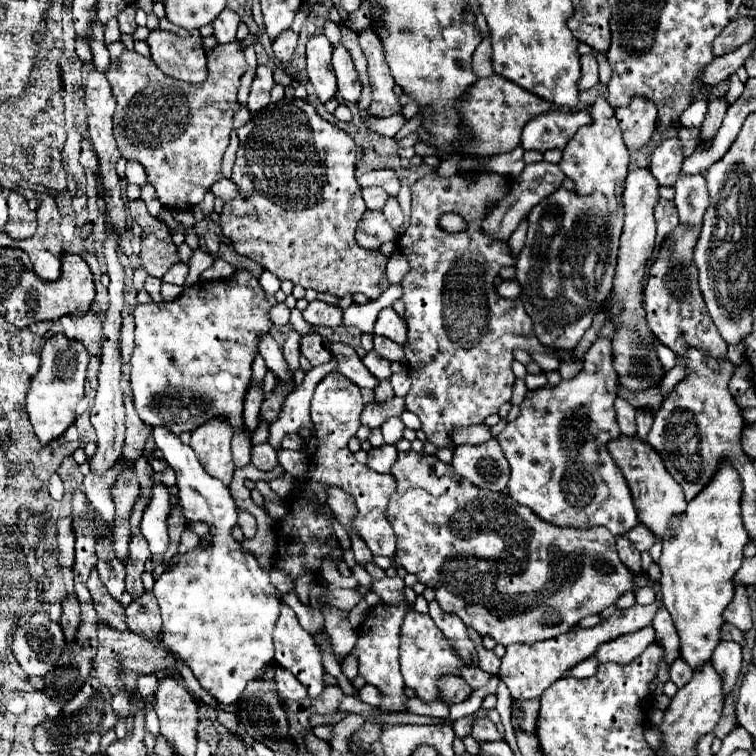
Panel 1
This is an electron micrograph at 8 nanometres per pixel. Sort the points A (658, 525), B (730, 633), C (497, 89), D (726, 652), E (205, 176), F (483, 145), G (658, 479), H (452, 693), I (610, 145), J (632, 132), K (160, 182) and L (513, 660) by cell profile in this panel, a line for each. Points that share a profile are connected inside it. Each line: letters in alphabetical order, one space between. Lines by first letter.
A G
B
C F
D
E K
H
I
J
L

